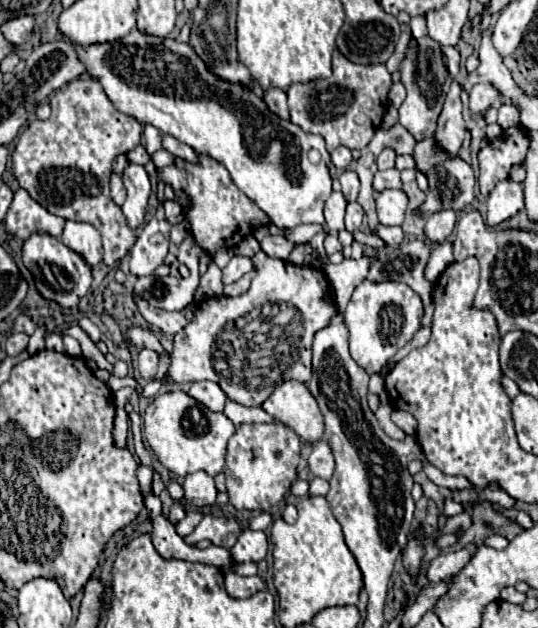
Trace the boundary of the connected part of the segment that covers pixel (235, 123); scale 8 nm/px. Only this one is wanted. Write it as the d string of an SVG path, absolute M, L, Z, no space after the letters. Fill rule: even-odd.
M132 29L126 37L118 41L90 47L76 45L76 51L80 61L88 67L88 73L100 81L118 111L132 115L142 125L152 123L156 129L160 129L160 133L180 139L182 143L190 145L196 153L208 153L216 161L224 163L236 187L246 193L270 217L274 225L296 227L302 223L324 223L322 209L328 195L332 193L332 177L328 171L330 155L324 147L324 139L320 135L302 131L290 121L280 119L252 91L246 91L240 85L226 83L212 75L188 43L176 43L170 37L152 37L140 33L138 29ZM310 149L316 149L320 153L318 163L312 163L308 159Z

